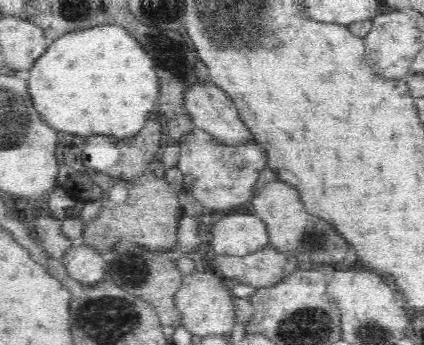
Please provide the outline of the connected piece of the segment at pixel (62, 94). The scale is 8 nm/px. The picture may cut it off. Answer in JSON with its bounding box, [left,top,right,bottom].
[25,24,158,139]

